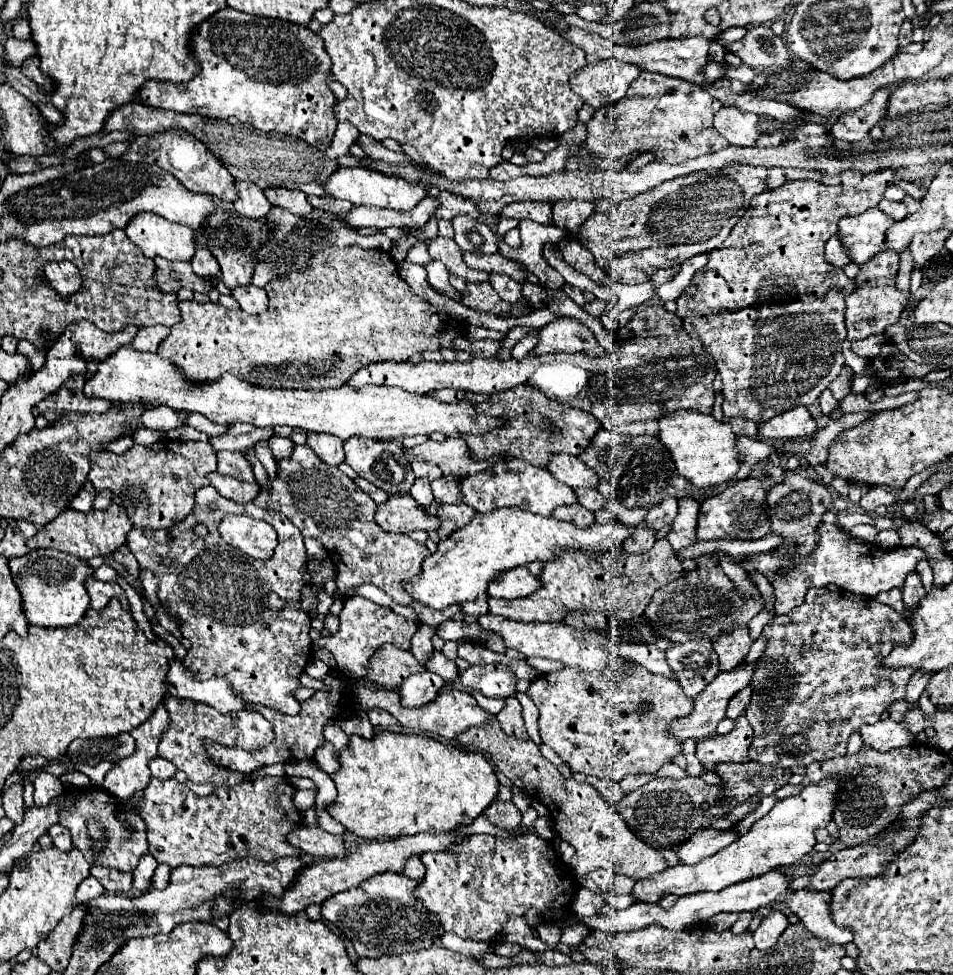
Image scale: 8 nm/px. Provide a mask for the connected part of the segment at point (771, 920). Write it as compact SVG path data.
M771 911L771 913L761 921L761 925L757 927L757 931L753 933L755 947L767 951L771 945L775 945L775 941L779 939L779 935L781 935L787 927L789 927L789 919L787 919L783 913L779 913L779 911Z

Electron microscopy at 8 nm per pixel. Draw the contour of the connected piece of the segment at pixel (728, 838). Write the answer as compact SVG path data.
M699 829L689 841L685 841L683 845L679 845L675 849L675 855L679 859L679 863L685 865L695 865L697 861L715 855L717 851L721 851L733 843L737 839L735 831L719 830L719 829Z

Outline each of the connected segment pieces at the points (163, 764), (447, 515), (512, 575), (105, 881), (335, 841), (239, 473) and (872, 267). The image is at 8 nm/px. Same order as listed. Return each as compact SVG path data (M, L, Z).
M155 757L155 759L149 763L149 769L151 769L151 775L153 775L155 779L159 779L159 781L173 779L173 777L175 777L175 771L177 771L177 767L175 767L171 761L163 759L163 757Z
M465 503L461 505L441 505L439 511L437 511L441 517L443 517L443 529L439 529L439 537L447 537L447 533L453 533L455 529L467 525L475 515L477 511Z
M515 567L505 573L499 573L487 587L489 597L503 597L503 599L517 599L527 597L539 587L535 575L531 575L525 567Z
M91 867L91 875L105 887L109 893L127 893L131 891L131 873L119 873L109 867Z
M303 825L295 833L291 833L291 837L287 837L287 841L291 841L291 845L295 845L297 849L301 849L303 853L309 853L313 857L327 857L327 859L337 857L337 859L343 859L347 855L343 839L337 837L337 835L327 833L321 827Z
M219 451L219 453L217 453L217 471L219 471L221 475L229 475L229 477L235 477L235 479L239 479L239 481L255 483L253 469L251 469L251 465L249 465L249 461L245 459L243 453Z
M881 251L869 263L863 263L859 269L859 279L895 279L899 269L899 257L897 253Z

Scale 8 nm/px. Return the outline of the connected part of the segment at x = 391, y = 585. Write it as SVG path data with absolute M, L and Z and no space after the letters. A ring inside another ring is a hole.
M297 445L293 455L277 465L279 475L271 481L271 489L261 491L253 503L283 513L303 537L315 537L325 545L337 569L337 589L333 597L353 597L355 587L371 583L383 589L399 605L411 605L413 601L403 593L401 583L419 573L429 549L413 541L407 533L383 531L375 523L377 503L337 467L323 463L311 447Z

